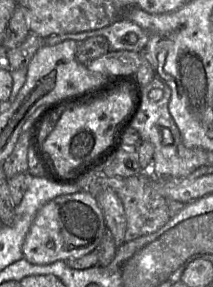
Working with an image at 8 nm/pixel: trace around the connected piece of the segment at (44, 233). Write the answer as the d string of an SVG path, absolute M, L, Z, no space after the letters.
M79 191L58 196L37 212L22 245L23 258L33 265L79 258L97 248L106 230L102 210L94 195Z

